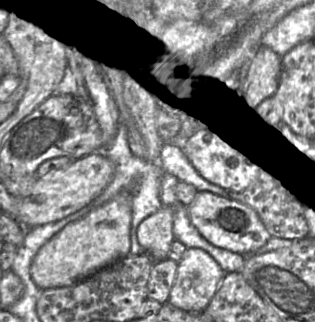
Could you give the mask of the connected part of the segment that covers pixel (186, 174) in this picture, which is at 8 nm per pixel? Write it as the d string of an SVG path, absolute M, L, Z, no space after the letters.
M170 141L162 147L159 164L166 173L174 175L179 181L192 184L198 191L209 191L216 195L236 194L230 190L225 190L204 179L189 162L182 150Z

